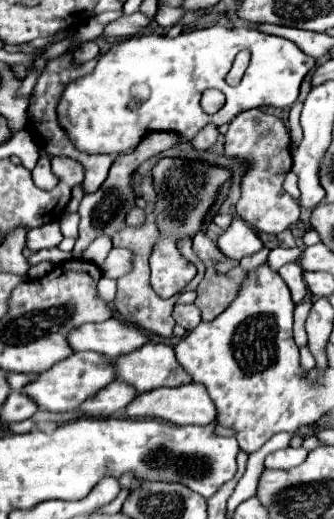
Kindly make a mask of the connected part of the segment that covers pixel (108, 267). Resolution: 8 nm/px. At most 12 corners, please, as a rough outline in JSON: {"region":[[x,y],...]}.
{"region":[[113,247],[101,265],[105,277],[119,279],[133,267],[133,253]]}

